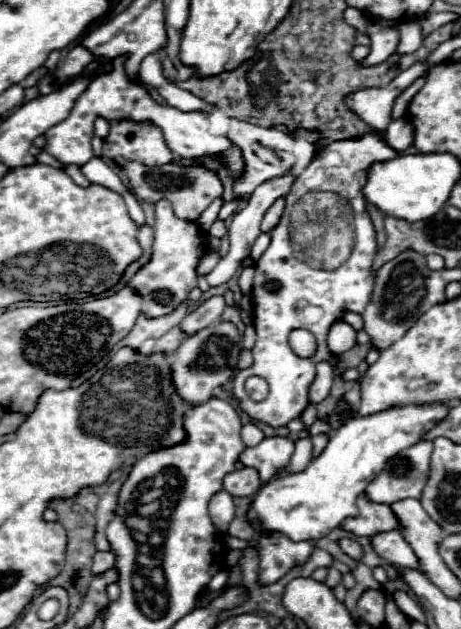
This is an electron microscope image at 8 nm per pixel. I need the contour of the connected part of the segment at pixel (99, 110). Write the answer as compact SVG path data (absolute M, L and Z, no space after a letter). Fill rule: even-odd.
M112 59L112 71L108 75L100 75L100 79L92 79L88 83L88 91L76 99L76 107L72 107L72 115L64 119L64 123L56 123L56 127L50 127L44 137L46 137L46 147L52 157L66 165L84 165L94 157L92 153L92 137L94 137L94 121L98 117L104 117L108 123L118 123L120 119L132 119L134 123L154 123L156 127L162 129L164 141L168 143L168 149L172 153L178 153L180 157L202 157L202 155L220 155L224 157L224 163L228 169L238 177L242 173L242 153L238 147L234 147L226 137L216 137L210 133L210 123L204 113L192 111L184 113L176 107L170 107L166 103L158 103L152 99L148 93L148 87L140 83L140 77L128 79L124 71L124 59Z

